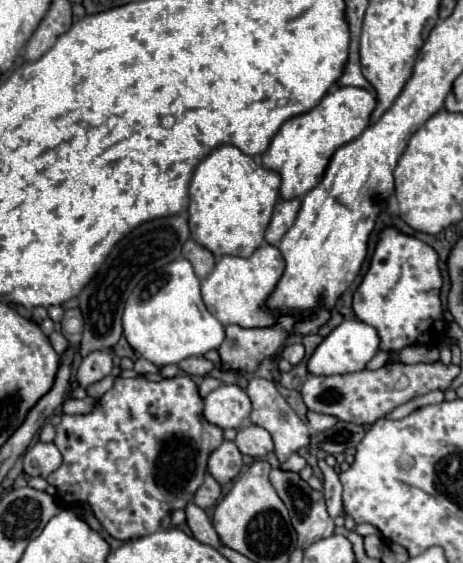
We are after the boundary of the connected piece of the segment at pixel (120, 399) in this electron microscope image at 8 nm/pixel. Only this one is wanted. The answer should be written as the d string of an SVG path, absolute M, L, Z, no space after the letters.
M143 376L117 378L113 388L97 400L93 412L77 416L65 414L55 430L53 444L63 454L63 464L47 476L47 482L55 486L63 506L75 508L77 504L89 504L103 530L115 540L133 540L153 534L165 516L191 502L193 492L189 482L193 474L197 476L199 488L207 472L209 454L223 442L223 430L203 418L203 400L189 376L163 378L157 382Z

